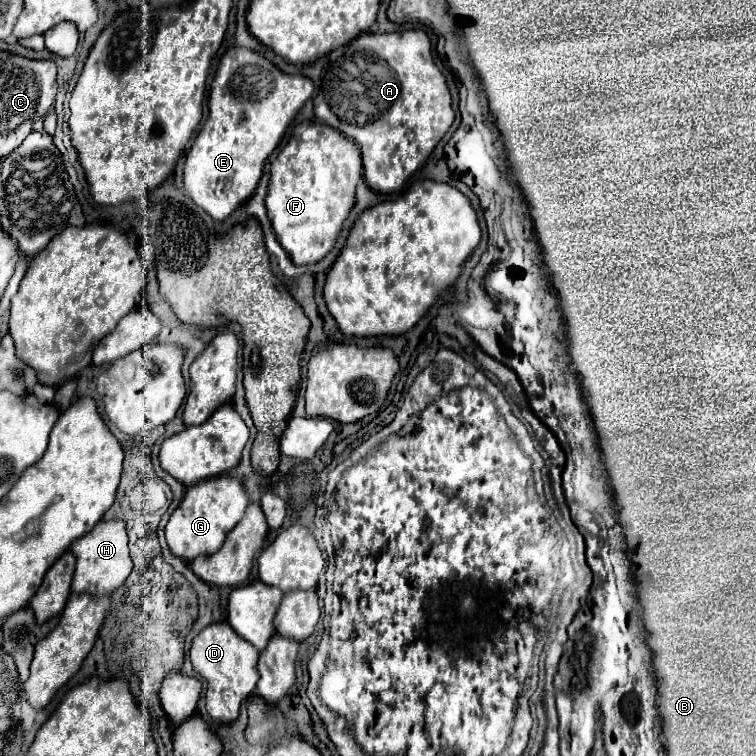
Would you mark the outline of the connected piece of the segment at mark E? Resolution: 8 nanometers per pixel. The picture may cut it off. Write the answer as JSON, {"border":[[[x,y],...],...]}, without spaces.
{"border":[[[231,48],[221,58],[217,74],[211,82],[209,116],[199,130],[191,150],[185,156],[185,192],[199,204],[213,220],[225,220],[239,204],[249,200],[263,174],[263,164],[279,146],[285,130],[295,120],[303,104],[313,96],[313,82],[305,76],[289,76],[275,68],[269,60],[249,48]]]}

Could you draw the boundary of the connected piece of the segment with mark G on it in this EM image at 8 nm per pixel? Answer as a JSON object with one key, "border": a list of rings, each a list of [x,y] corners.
{"border":[[[215,476],[189,486],[179,508],[171,514],[165,526],[165,538],[171,552],[183,560],[193,560],[199,554],[215,554],[229,530],[243,518],[247,504],[247,492],[233,476]]]}

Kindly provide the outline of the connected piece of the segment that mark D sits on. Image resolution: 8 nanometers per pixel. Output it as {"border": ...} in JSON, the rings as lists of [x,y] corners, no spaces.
{"border":[[[215,622],[209,624],[205,630],[201,630],[193,644],[191,644],[191,662],[193,668],[207,680],[207,712],[213,720],[217,722],[235,722],[239,716],[239,706],[241,702],[255,690],[257,686],[257,656],[259,650],[253,648],[247,640],[243,640],[241,636],[237,636],[237,632],[233,632],[233,628],[227,622]]]}

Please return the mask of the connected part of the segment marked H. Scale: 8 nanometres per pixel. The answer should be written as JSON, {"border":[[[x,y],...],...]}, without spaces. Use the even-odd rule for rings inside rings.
{"border":[[[101,520],[91,532],[81,536],[71,546],[77,564],[75,564],[75,576],[71,582],[73,592],[87,592],[91,596],[105,596],[115,592],[131,574],[133,562],[129,558],[127,548],[127,532],[123,520]]]}

